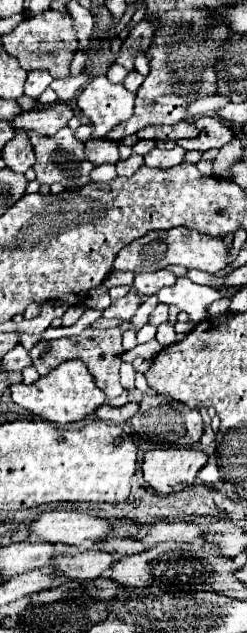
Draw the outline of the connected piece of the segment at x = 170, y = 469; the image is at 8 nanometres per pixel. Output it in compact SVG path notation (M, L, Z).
M153 449L145 453L143 477L157 493L175 493L193 485L207 455L195 449Z

